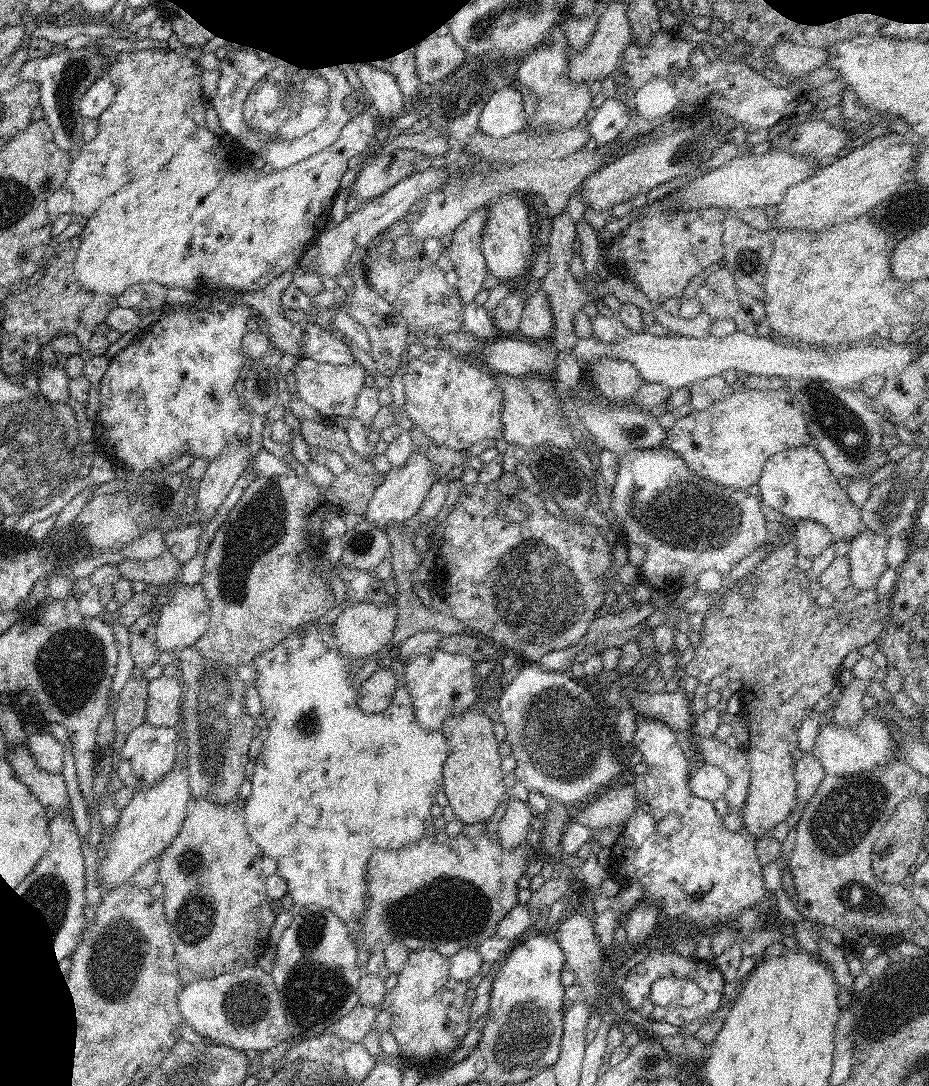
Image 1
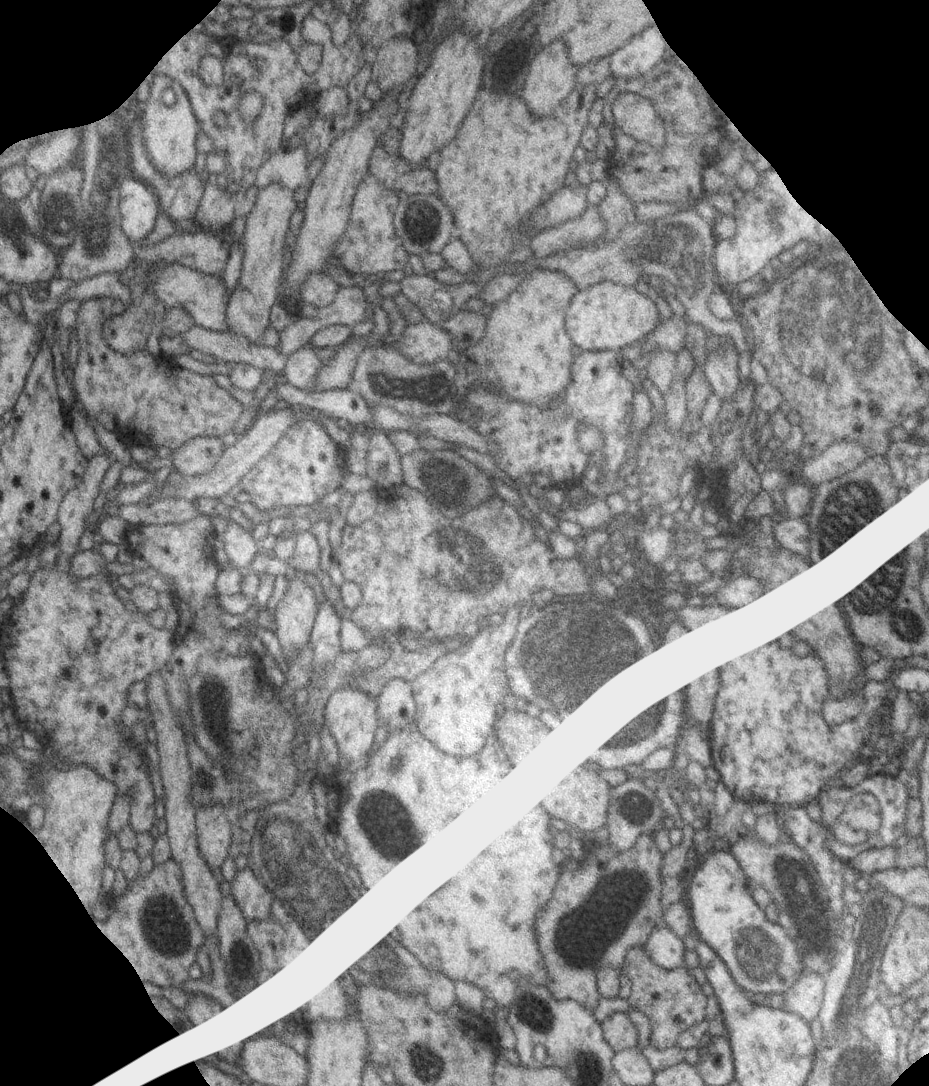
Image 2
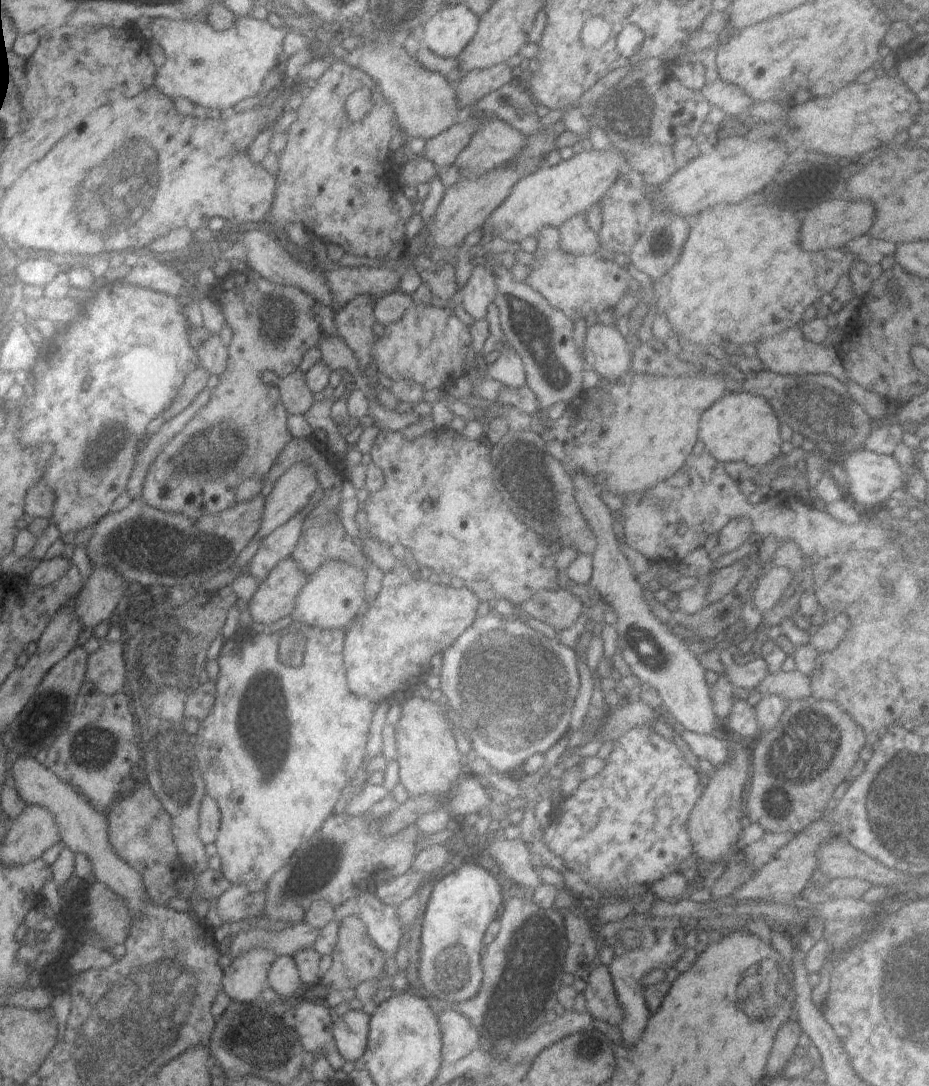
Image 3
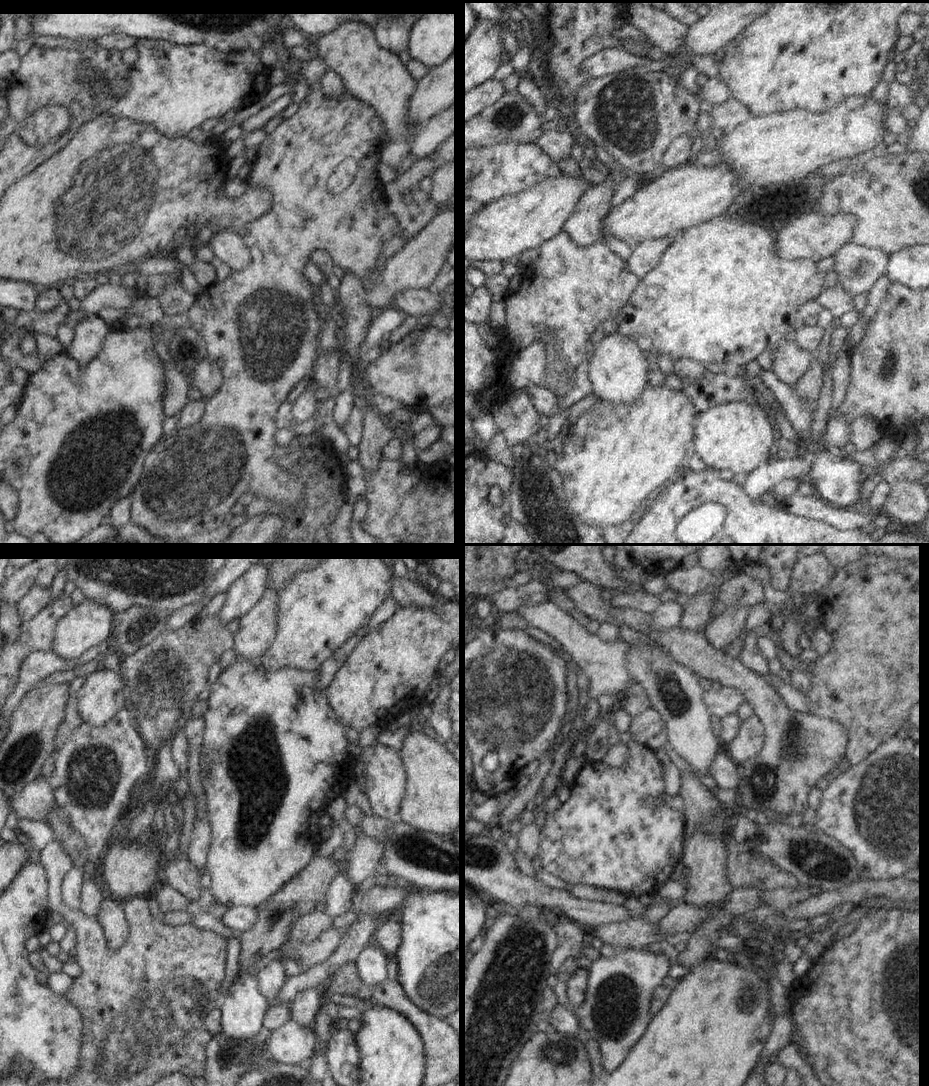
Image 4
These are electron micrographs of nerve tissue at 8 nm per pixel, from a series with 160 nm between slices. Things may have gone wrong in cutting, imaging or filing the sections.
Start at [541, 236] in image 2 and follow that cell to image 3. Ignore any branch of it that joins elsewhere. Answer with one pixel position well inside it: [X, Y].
[790, 354]

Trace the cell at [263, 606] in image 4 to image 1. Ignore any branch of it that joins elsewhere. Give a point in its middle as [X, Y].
[365, 628]

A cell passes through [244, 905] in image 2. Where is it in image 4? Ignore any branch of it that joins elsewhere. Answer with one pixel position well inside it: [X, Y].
[102, 696]

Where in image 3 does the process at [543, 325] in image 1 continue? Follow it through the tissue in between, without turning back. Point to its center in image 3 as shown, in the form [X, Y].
[480, 289]

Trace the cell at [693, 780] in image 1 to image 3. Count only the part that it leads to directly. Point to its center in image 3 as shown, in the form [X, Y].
[713, 748]

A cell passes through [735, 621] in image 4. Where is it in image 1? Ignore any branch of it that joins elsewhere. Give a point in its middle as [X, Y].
[868, 559]

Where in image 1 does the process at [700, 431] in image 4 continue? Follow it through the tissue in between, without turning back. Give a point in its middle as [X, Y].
[798, 482]

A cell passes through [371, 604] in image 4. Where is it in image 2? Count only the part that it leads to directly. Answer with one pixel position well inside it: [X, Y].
[396, 705]

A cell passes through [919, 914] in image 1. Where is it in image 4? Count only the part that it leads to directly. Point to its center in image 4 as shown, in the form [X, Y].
[800, 748]

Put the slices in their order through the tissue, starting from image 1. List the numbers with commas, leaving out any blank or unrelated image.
1, 2, 3, 4

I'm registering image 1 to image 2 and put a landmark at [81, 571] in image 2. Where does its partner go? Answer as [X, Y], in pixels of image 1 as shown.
[230, 347]

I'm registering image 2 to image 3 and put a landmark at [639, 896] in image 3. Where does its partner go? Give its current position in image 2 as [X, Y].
[845, 782]

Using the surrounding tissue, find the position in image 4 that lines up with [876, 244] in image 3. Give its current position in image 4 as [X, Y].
[875, 247]

